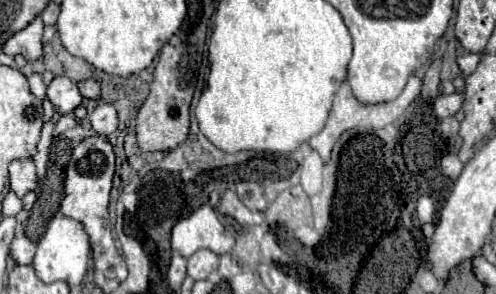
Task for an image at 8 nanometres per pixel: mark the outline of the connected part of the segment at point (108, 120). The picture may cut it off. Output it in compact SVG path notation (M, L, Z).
M98 103L96 109L90 115L90 123L92 123L92 129L98 135L108 137L118 127L118 123L116 123L116 107L112 103Z

